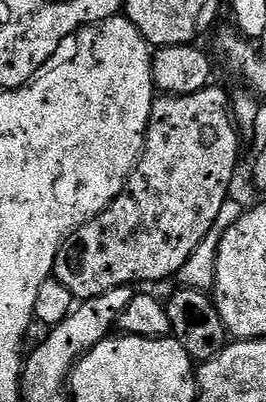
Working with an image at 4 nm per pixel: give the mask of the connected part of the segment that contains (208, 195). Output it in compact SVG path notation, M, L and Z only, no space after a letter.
M217 84L206 86L200 92L192 92L188 96L180 96L179 94L162 94L155 97L154 107L150 113L148 120L148 128L146 129L146 143L142 149L142 157L139 158L134 171L126 178L126 188L122 191L115 202L108 209L100 212L89 222L84 224L79 230L75 230L69 238L63 242L60 252L54 261L53 277L60 280L60 284L64 284L64 288L68 288L68 292L74 294L75 299L85 300L92 296L101 296L103 292L109 292L111 288L120 288L121 286L134 286L138 282L162 282L165 278L173 279L178 275L180 270L184 268L185 262L189 259L196 248L200 246L200 242L204 240L208 232L212 231L213 225L216 224L216 216L220 213L220 208L229 196L229 185L232 181L233 173L240 165L238 153L241 152L242 146L238 143L239 127L236 125L232 113L232 98L228 93L225 94Z

